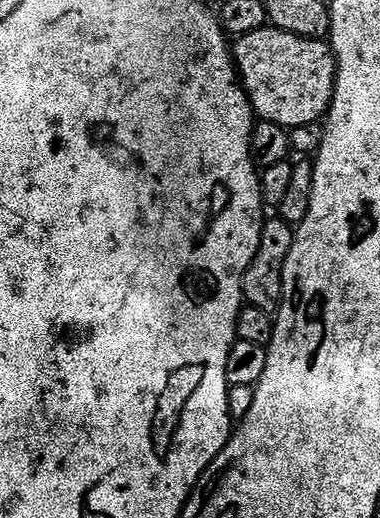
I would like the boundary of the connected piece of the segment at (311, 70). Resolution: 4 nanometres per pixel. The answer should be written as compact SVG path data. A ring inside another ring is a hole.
M274 28L249 32L234 39L233 66L241 79L242 89L247 95L247 101L251 103L252 111L262 121L292 128L291 126L311 126L326 115L331 104L331 94L335 90L335 60L326 41L298 38L296 34Z

